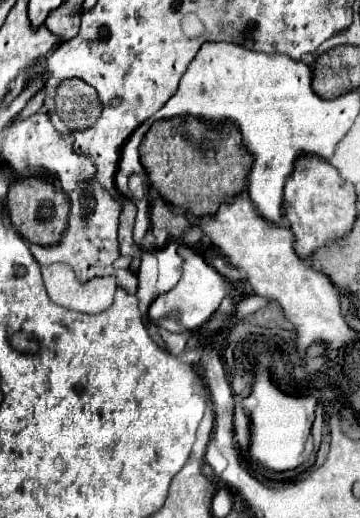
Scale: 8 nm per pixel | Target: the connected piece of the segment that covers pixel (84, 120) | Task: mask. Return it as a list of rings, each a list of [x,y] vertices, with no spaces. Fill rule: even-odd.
[[[65,79],[55,91],[55,105],[61,121],[71,129],[93,125],[103,111],[97,91],[81,79]]]

